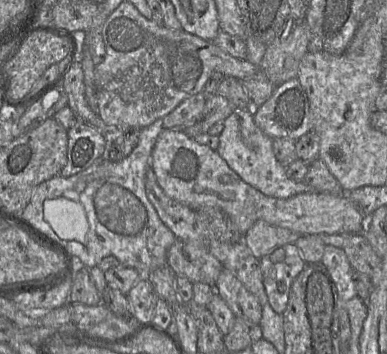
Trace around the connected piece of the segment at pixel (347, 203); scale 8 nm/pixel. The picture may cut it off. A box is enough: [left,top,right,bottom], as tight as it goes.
[151,129,366,235]

